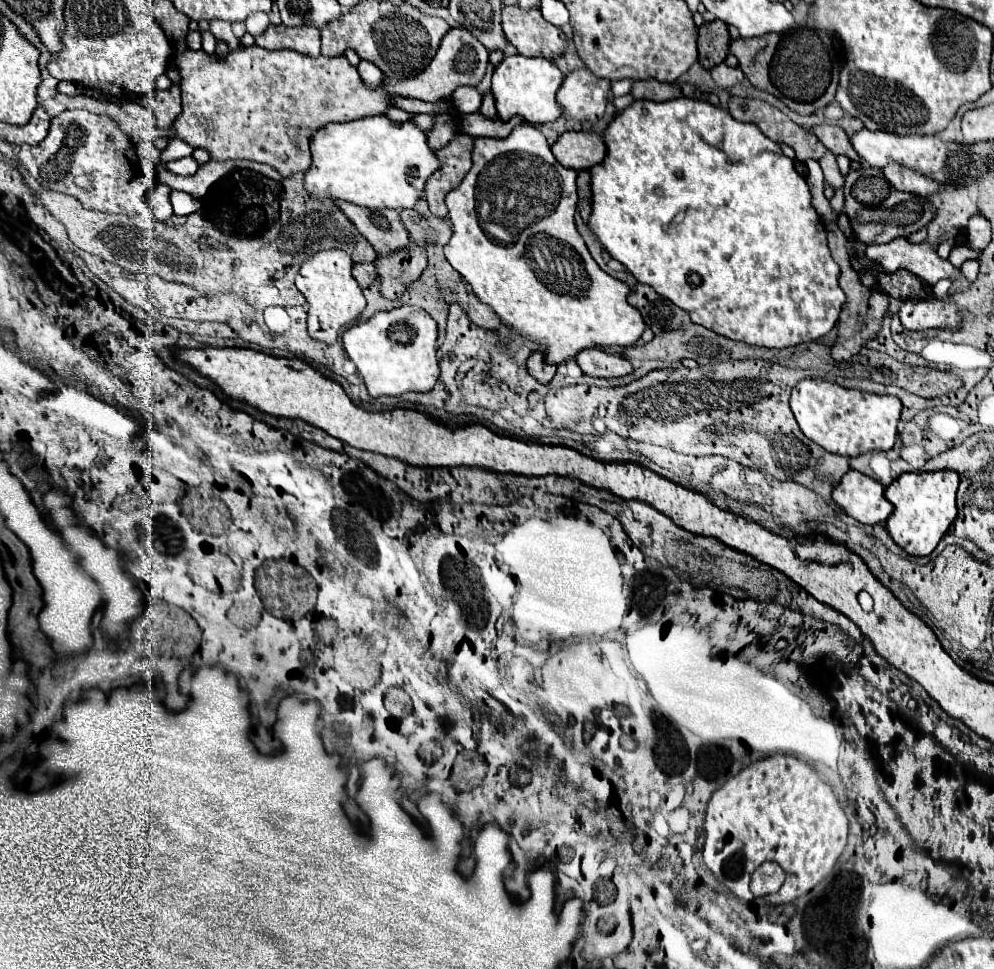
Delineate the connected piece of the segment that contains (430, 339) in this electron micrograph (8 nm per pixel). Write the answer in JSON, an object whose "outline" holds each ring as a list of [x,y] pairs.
{"outline":[[[400,305],[390,311],[378,311],[370,319],[358,321],[346,329],[342,339],[348,357],[356,363],[356,369],[372,397],[402,395],[408,391],[430,391],[438,381],[438,325],[420,307]]]}

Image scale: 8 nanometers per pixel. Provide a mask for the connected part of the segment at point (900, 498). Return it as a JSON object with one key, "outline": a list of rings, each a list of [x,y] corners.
{"outline":[[[944,469],[944,471],[934,471],[934,473],[924,473],[924,471],[904,473],[886,489],[886,499],[894,505],[894,513],[888,517],[886,527],[892,539],[908,555],[930,555],[936,549],[938,541],[956,519],[958,483],[960,483],[958,473]]]}

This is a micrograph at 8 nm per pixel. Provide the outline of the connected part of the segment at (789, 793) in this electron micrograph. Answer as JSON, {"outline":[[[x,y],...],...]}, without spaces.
{"outline":[[[772,755],[744,767],[738,775],[730,777],[730,781],[714,791],[706,809],[706,843],[702,853],[706,867],[716,875],[716,879],[746,903],[754,903],[748,889],[754,869],[768,859],[776,861],[786,871],[784,903],[790,903],[802,893],[808,893],[832,871],[846,847],[846,835],[848,819],[832,793],[832,787],[822,781],[822,777],[808,763],[792,755]]]}

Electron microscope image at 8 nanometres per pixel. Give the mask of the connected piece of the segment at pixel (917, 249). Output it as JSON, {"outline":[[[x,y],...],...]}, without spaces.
{"outline":[[[898,237],[884,245],[870,245],[866,257],[882,261],[882,269],[894,273],[898,269],[908,269],[910,273],[936,285],[940,279],[960,279],[962,273],[948,259],[940,259],[936,247],[928,241],[910,243],[906,237]]]}

